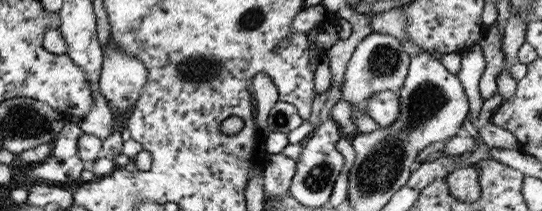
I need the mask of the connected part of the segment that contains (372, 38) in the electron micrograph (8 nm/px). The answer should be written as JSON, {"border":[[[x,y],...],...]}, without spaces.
{"border":[[[371,33],[359,42],[350,55],[344,69],[344,80],[338,101],[347,101],[353,105],[360,105],[373,94],[389,90],[398,95],[405,75],[407,75],[410,56],[404,52],[397,39]]]}

